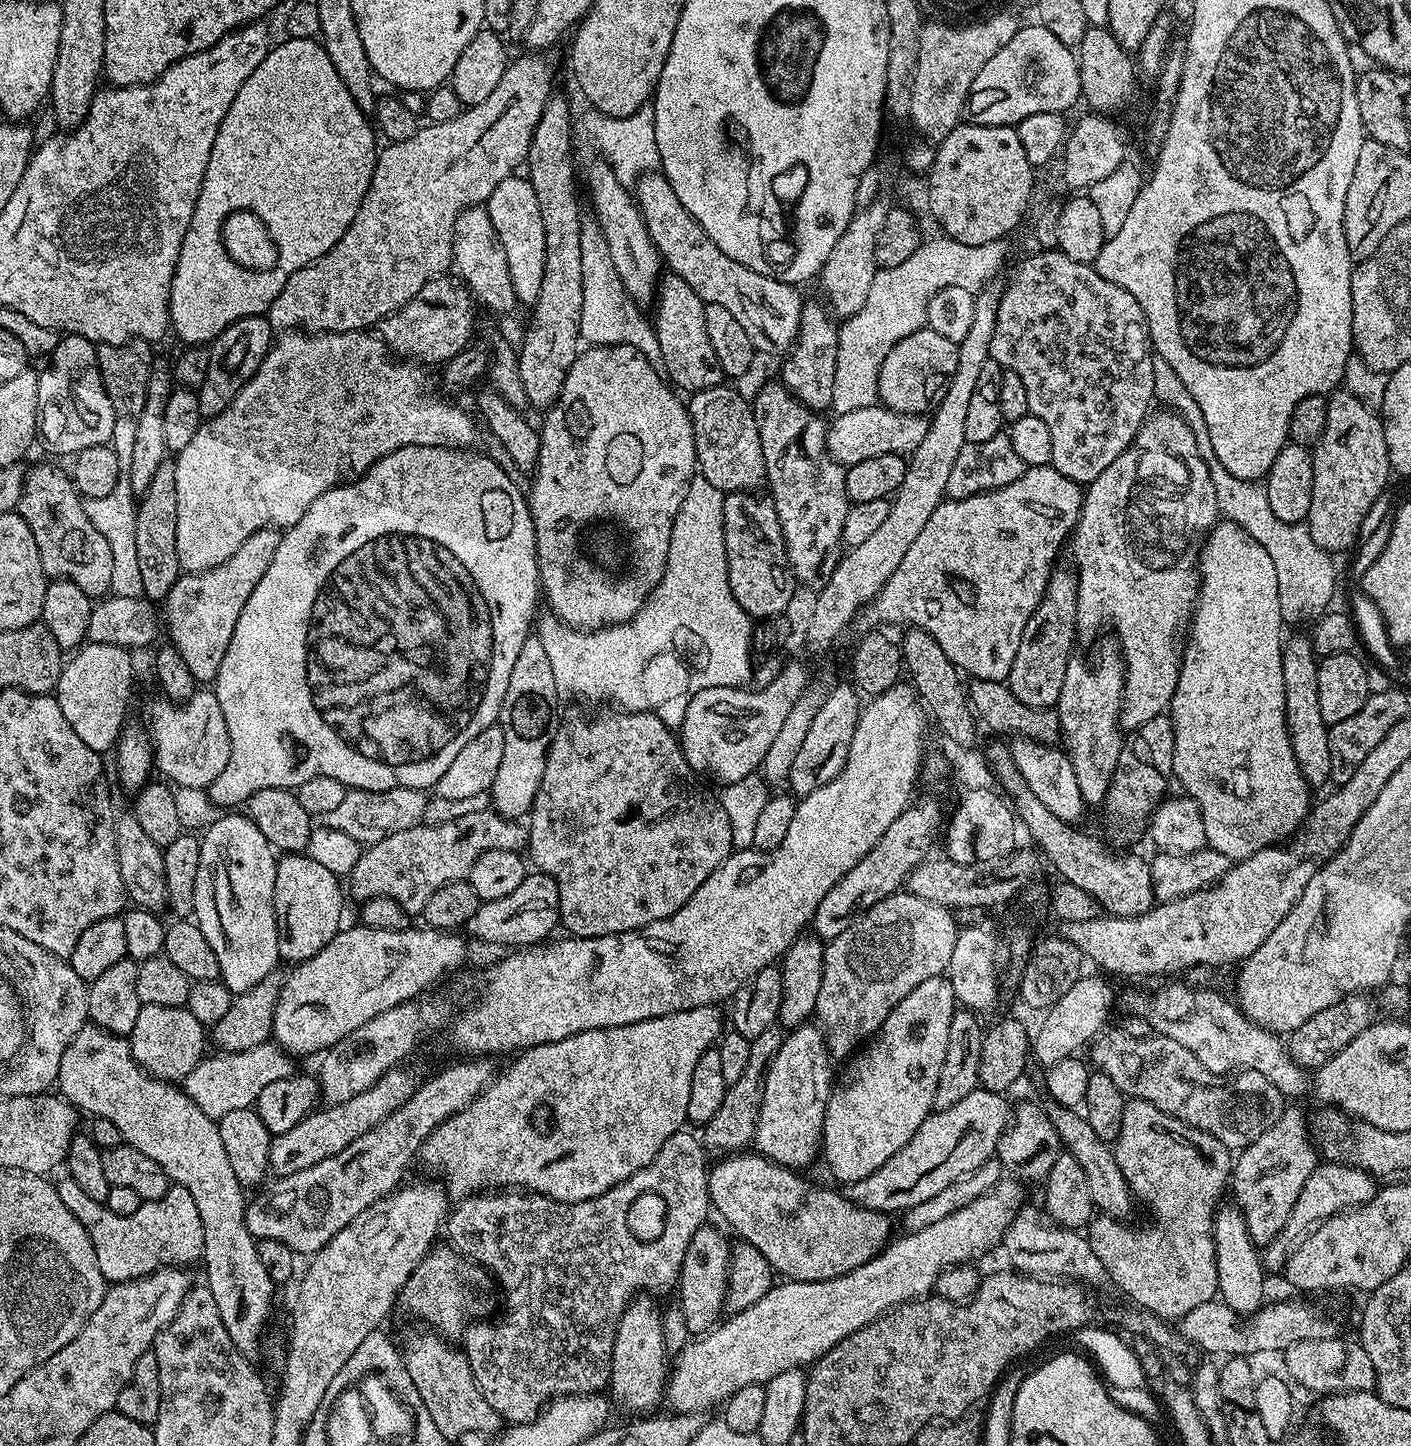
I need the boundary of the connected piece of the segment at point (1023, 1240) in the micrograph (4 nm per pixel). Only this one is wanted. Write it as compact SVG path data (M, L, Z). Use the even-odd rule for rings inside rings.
M1031 1204L1025 1205L1016 1213L1014 1219L1012 1219L1011 1226L1007 1228L1002 1241L1002 1248L1005 1248L1011 1262L1009 1265L1015 1271L1020 1271L1025 1275L1067 1279L1093 1289L1104 1285L1108 1286L1111 1283L1109 1274L1107 1274L1105 1266L1099 1261L1096 1253L1094 1253L1093 1246L1089 1243L1087 1237L1077 1229L1060 1226L1045 1215L1039 1207L1036 1208L1032 1207Z

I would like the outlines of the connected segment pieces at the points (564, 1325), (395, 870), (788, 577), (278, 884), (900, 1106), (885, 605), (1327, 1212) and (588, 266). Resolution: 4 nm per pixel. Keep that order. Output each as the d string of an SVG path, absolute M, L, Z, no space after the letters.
M681 1130L670 1134L666 1142L662 1142L662 1150L638 1174L626 1178L618 1186L606 1190L598 1198L590 1198L586 1202L577 1204L563 1204L561 1200L552 1200L549 1196L538 1196L535 1194L521 1194L516 1190L488 1190L483 1194L468 1196L459 1201L451 1209L446 1220L446 1236L450 1239L451 1247L455 1248L462 1256L475 1260L482 1268L488 1269L494 1277L495 1283L504 1287L504 1296L508 1299L508 1309L504 1312L501 1320L493 1319L491 1322L473 1322L464 1331L462 1337L462 1351L464 1357L470 1362L470 1370L478 1382L478 1390L494 1406L494 1410L500 1415L501 1421L509 1425L528 1424L531 1420L537 1420L541 1412L553 1403L554 1398L565 1396L586 1396L589 1394L600 1394L609 1387L612 1378L612 1351L614 1350L614 1338L616 1327L622 1318L625 1307L629 1300L637 1294L657 1294L656 1292L668 1292L677 1287L680 1282L680 1271L682 1270L682 1258L686 1254L686 1246L690 1246L690 1238L705 1223L704 1220L710 1213L710 1201L708 1199L708 1169L710 1167L709 1157L702 1143L701 1137L696 1136L692 1130Z
M483 808L474 814L462 814L462 818L454 818L454 822L445 824L416 824L413 828L398 830L384 836L377 844L369 844L357 855L352 875L347 877L346 884L352 887L352 896L356 902L370 898L390 898L398 902L409 914L423 913L426 902L430 902L430 894L442 886L455 880L467 880L474 862L486 850L510 850L520 852L527 845L528 829L519 819L501 816L495 810Z
M755 491L751 492L730 492L724 497L724 505L722 506L722 538L726 542L726 566L728 567L728 581L730 582L730 594L734 594L734 602L738 602L738 606L742 606L742 610L749 618L755 618L757 621L764 620L769 616L787 613L789 610L788 603L792 600L792 595L798 589L798 581L792 574L792 567L788 565L788 555L786 554L786 546L784 545L784 535L782 534L782 526L778 522L778 510L774 506L771 495L756 496Z
M284 854L277 859L274 878L274 910L278 926L278 950L281 961L308 960L342 927L340 915L344 912L341 881L326 866L314 862L307 854Z
M935 976L922 982L922 986L914 986L914 990L890 1010L875 1036L847 1061L848 1069L841 1076L839 1073L826 1106L822 1160L828 1163L833 1178L841 1180L841 1185L865 1180L874 1174L874 1170L890 1162L890 1158L914 1138L918 1126L922 1126L934 1111L932 1103L942 1074L942 1062L946 1058L946 1042L950 1038L950 1018L954 1018L957 1010L958 1001L952 984L944 976Z
M1051 466L1043 468L1025 467L1022 478L1010 486L1002 486L993 492L983 492L970 498L961 500L945 499L943 504L938 505L934 514L926 521L926 526L922 526L918 538L906 550L906 555L902 557L902 562L898 562L898 570L890 574L890 578L884 584L882 591L876 595L875 600L870 605L872 616L876 620L889 620L892 624L904 624L913 628L926 630L942 650L946 650L946 658L955 664L961 673L967 674L973 680L1003 680L1007 681L1010 674L1010 666L1014 666L1014 654L1018 654L1018 642L1022 642L1022 630L1026 630L1026 622L1030 622L1030 614L1042 602L1046 582L1050 578L1052 569L1057 567L1056 555L1060 552L1060 547L1069 543L1070 537L1076 531L1076 523L1080 520L1080 511L1084 505L1085 489L1081 485L1075 484L1066 474L1058 474L1058 470Z
M1335 1162L1317 1163L1314 1174L1310 1174L1310 1178L1306 1178L1306 1186L1302 1186L1302 1194L1298 1194L1298 1202L1294 1202L1294 1210L1290 1214L1288 1225L1271 1244L1263 1249L1262 1259L1265 1269L1269 1273L1279 1273L1288 1263L1289 1255L1294 1247L1293 1241L1303 1237L1309 1229L1328 1220L1331 1216L1336 1216L1350 1208L1359 1208L1361 1204L1367 1204L1377 1191L1377 1181L1360 1168L1352 1168L1349 1164Z
M588 214L580 222L580 243L582 245L582 318L580 319L580 338L585 345L628 344L638 350L654 366L654 370L664 372L662 362L662 346L658 346L655 327L643 316L641 305L635 304L626 294L626 286L622 286L622 278L618 278L618 270L614 270L614 262L610 258L610 246L606 246L606 234L602 234L602 226L595 215Z

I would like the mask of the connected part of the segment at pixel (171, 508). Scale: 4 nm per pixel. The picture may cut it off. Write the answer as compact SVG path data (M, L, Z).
M175 459L164 460L136 506L134 543L138 549L138 570L142 573L144 596L153 602L162 602L167 598L174 582L182 575L178 562L178 485L174 478L175 469Z

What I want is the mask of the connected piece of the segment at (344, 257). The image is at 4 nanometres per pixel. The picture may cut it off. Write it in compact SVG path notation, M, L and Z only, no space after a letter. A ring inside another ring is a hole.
M528 55L532 56L520 56L517 60L515 57L509 63L502 82L494 86L486 102L465 107L450 122L425 123L425 128L424 125L417 127L414 138L397 144L385 143L377 151L376 169L362 198L362 206L358 206L358 214L354 214L354 222L350 222L350 230L346 230L322 258L302 266L302 270L294 270L294 274L286 278L282 294L274 298L266 313L273 329L303 330L309 334L371 329L391 312L406 306L426 282L445 275L453 267L454 222L465 208L488 201L490 194L494 194L494 186L527 161L538 118L542 118L542 110L546 110L546 102L554 94L552 68L544 57L547 55Z

